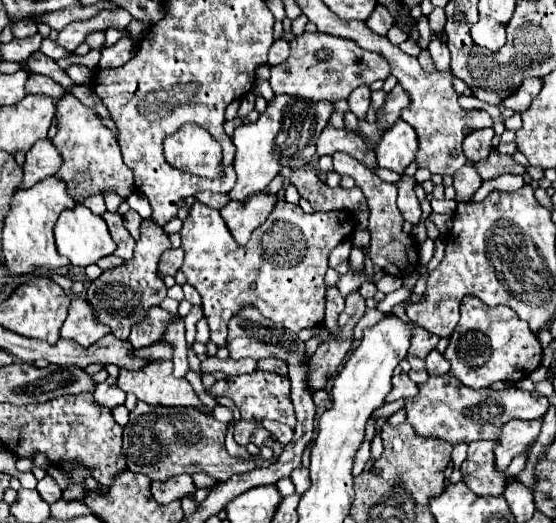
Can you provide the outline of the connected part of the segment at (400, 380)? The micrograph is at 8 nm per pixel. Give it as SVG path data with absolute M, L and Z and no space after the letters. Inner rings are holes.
M399 373L399 375L393 375L393 389L391 389L391 393L387 395L387 401L411 399L411 397L415 397L417 393L419 393L417 383L413 383L407 373Z

